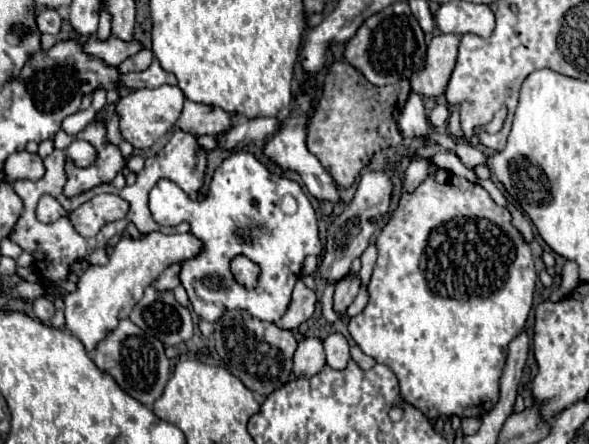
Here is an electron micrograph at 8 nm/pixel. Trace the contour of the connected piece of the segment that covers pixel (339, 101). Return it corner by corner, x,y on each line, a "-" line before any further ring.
337,61
331,65
323,85
323,97
315,109
315,115
309,121
307,147
333,175
339,187
345,189
353,185
359,171
371,161
379,137
381,115
389,111
395,113
399,109
397,99
407,99
409,93
411,85
407,79
391,87
375,87
347,61

